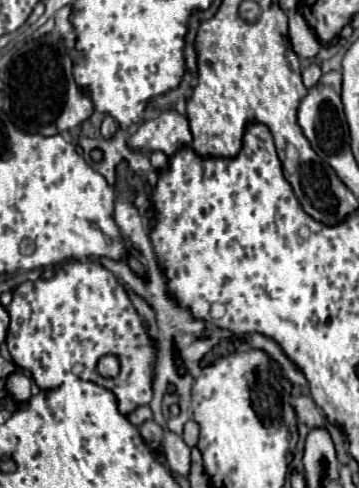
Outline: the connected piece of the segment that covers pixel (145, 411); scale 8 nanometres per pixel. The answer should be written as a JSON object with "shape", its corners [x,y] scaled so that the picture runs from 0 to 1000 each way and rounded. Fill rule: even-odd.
{"shape":[[[398,830],[398,834],[376,838],[376,842],[365,842],[365,846],[354,850],[354,859],[359,859],[370,871],[393,871],[398,863],[421,859],[421,838],[415,838],[409,830]]]}

